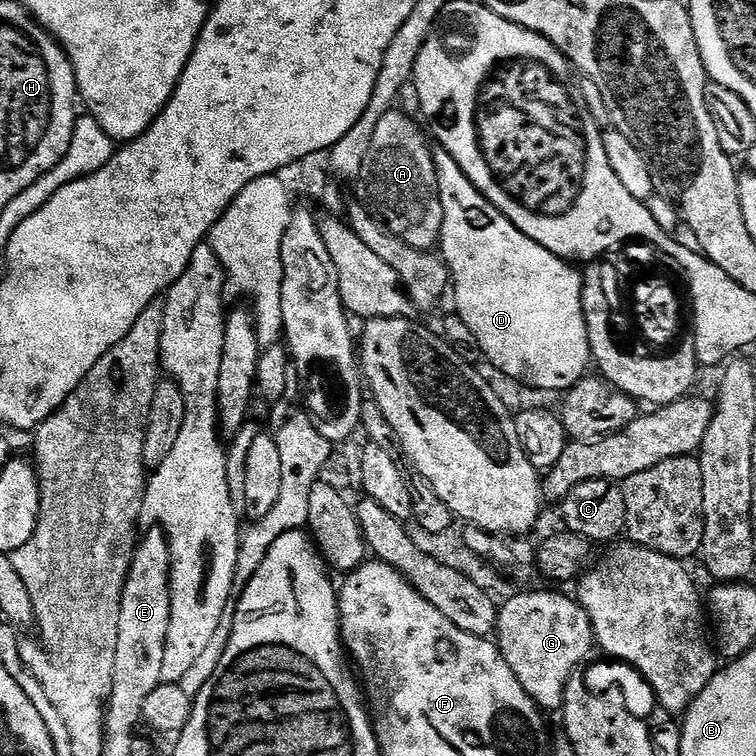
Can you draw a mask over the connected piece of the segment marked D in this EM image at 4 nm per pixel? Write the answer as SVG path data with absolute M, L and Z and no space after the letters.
M439 146L432 148L432 162L436 171L436 182L438 184L438 194L442 202L442 210L444 217L442 218L442 230L440 231L439 251L442 253L442 259L448 265L450 273L450 288L454 293L456 291L456 308L455 311L466 322L466 326L470 326L470 330L474 330L474 338L478 338L478 346L480 347L483 359L489 360L498 371L504 376L509 376L512 380L517 380L520 384L525 384L528 388L541 388L544 392L557 392L563 394L572 388L580 380L585 379L588 366L592 360L591 350L587 344L587 326L583 318L582 302L582 285L581 273L575 272L573 265L569 261L564 260L560 256L550 254L550 250L546 250L546 246L538 246L538 242L534 242L534 238L526 238L526 234L522 234L522 230L518 230L518 226L514 226L514 222L510 222L510 218L503 216L479 190L472 185L470 178L466 178L466 174L462 174L462 170L458 166L458 162L454 162L454 158L450 156L447 150Z

